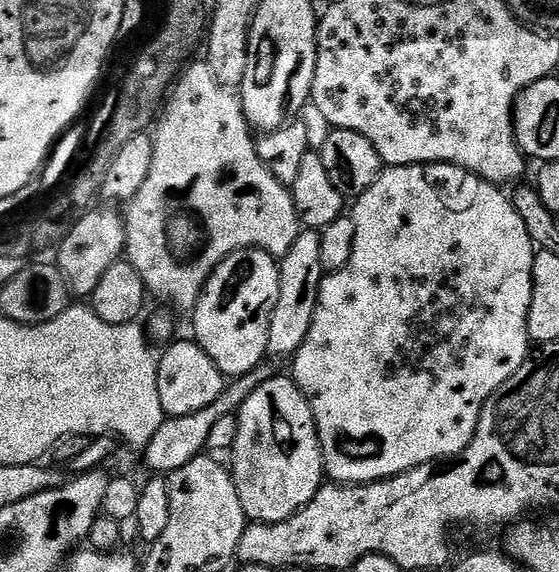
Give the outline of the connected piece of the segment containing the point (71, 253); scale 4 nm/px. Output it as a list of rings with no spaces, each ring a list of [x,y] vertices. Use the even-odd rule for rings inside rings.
[[[117,209],[109,210],[113,211],[88,210],[82,219],[73,225],[65,239],[56,248],[56,251],[58,250],[57,256],[55,256],[57,268],[61,270],[63,277],[69,282],[69,290],[74,296],[92,296],[95,285],[99,285],[103,273],[107,273],[107,269],[111,269],[111,265],[119,262],[125,254],[125,221],[122,212]]]

